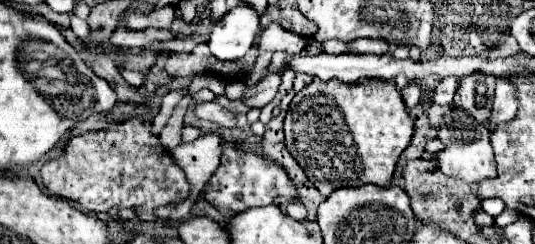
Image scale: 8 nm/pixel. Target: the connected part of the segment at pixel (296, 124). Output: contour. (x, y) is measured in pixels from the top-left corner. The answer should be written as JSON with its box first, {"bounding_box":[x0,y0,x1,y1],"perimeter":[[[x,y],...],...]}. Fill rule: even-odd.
{"bounding_box":[284,78,414,198],"perimeter":[[[314,78],[306,88],[296,92],[284,118],[286,148],[324,198],[342,186],[362,186],[362,184],[388,186],[396,160],[412,138],[412,128],[414,128],[412,118],[402,102],[402,96],[394,80],[378,78],[362,78],[356,84],[344,84],[336,78],[328,82]]]}

